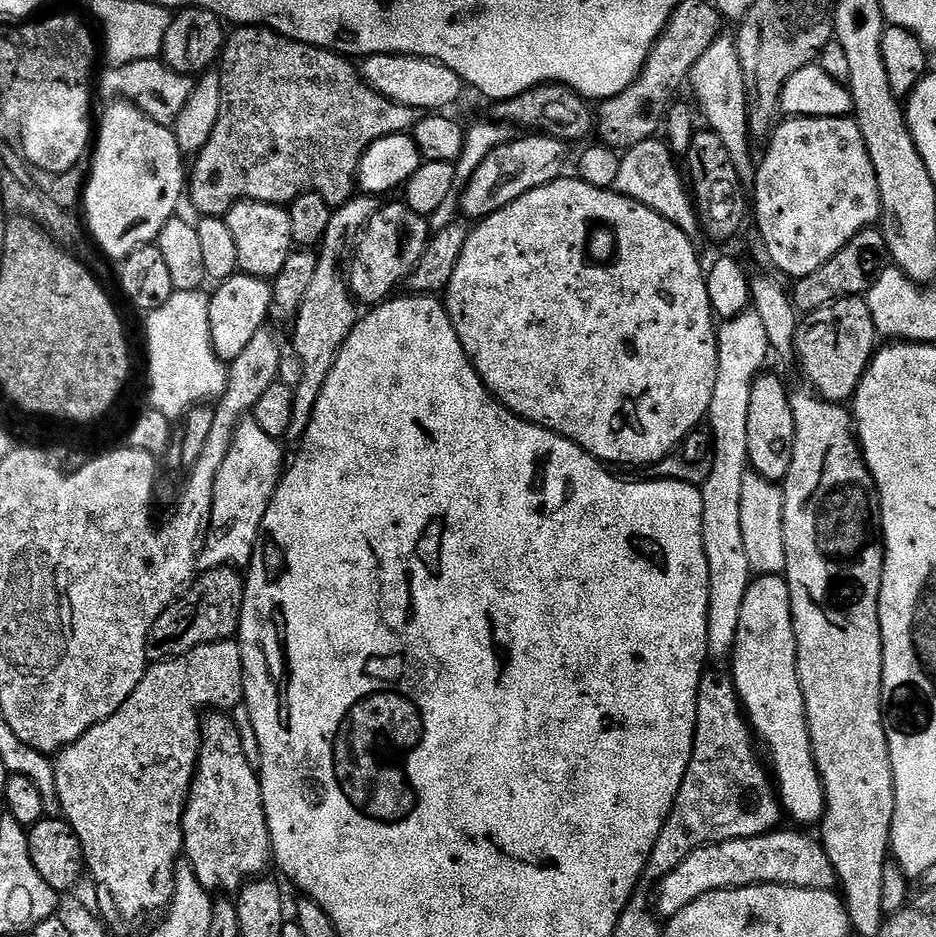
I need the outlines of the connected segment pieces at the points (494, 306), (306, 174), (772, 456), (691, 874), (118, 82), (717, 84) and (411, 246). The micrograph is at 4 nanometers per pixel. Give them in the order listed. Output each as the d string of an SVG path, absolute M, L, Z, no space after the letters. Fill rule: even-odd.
M561 178L538 186L484 217L475 226L477 228L469 231L466 246L462 246L458 266L454 266L454 278L450 278L446 289L446 307L462 342L462 350L466 350L482 382L500 403L523 420L564 436L584 452L609 465L651 466L705 423L710 398L714 398L714 382L718 379L717 325L712 324L714 313L706 290L705 265L700 265L694 240L678 226L630 197L621 196L615 190L595 188L579 178Z
M240 26L236 32L227 37L222 53L222 65L219 69L220 81L222 82L222 114L218 114L218 126L214 126L214 134L210 134L210 142L202 146L202 150L196 153L190 164L190 175L186 180L186 196L197 208L200 216L227 217L231 210L240 200L253 200L254 202L266 202L287 206L294 198L298 198L304 192L317 192L326 198L326 202L333 206L345 204L358 192L358 177L360 175L360 159L366 154L366 150L374 142L378 142L387 136L399 136L411 133L418 119L417 109L410 106L402 106L382 94L378 94L365 82L361 69L356 68L351 59L342 56L338 52L331 52L325 48L315 48L312 44L303 44L297 40L291 40L285 36L279 36L268 28L255 26Z
M761 374L754 382L754 390L750 390L750 418L746 422L748 435L748 462L751 471L757 472L762 478L773 482L783 482L790 470L790 462L794 458L794 414L789 389L784 389L784 384L776 376Z
M773 830L748 839L704 844L694 849L679 866L657 883L656 896L654 892L655 911L661 917L671 918L686 910L690 902L708 893L745 888L752 884L790 885L793 888L833 891L838 884L836 871L823 843L800 832L780 831Z
M163 59L139 60L119 66L108 66L105 69L100 76L101 94L112 96L108 98L119 98L121 101L135 104L159 124L169 126L175 124L178 114L182 114L182 106L190 102L190 94L194 87L193 77L175 72L164 63Z
M721 34L719 38L717 38L717 40L715 40L715 42L712 43L712 45L710 46L710 50L706 50L706 54L702 54L702 58L698 58L698 62L694 62L694 70L692 71L690 75L688 75L688 84L690 85L690 89L692 88L693 94L696 95L697 105L695 104L695 107L698 109L698 112L699 112L698 107L700 107L701 113L699 112L699 115L702 117L702 120L703 120L702 115L704 115L704 120L706 123L708 123L705 125L707 125L710 131L712 131L714 134L718 134L718 138L722 138L722 143L725 144L726 150L727 152L729 152L731 160L734 161L734 166L738 170L738 178L740 179L740 185L742 185L742 187L745 190L755 189L756 169L758 167L758 164L757 164L757 161L754 159L754 156L752 160L751 142L753 143L753 141L750 139L750 129L748 126L748 117L750 115L750 89L749 89L748 84L744 80L744 71L742 70L742 66L740 65L740 59L738 58L738 54L736 53L736 42L735 42L735 39L733 39L731 35Z
M403 202L381 203L380 211L368 219L368 226L360 234L346 272L348 286L361 305L384 303L397 291L395 288L403 280L405 283L411 277L412 268L418 266L430 239L428 219L429 217L410 210L410 206Z

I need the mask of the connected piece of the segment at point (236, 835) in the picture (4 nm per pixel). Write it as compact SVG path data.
M224 710L209 711L200 722L200 753L198 754L198 762L196 763L196 776L192 779L192 789L188 795L188 805L184 807L183 855L186 857L186 863L194 870L198 882L202 882L202 886L210 894L235 893L237 890L243 888L248 881L263 877L267 873L264 871L267 870L268 864L270 868L274 860L272 839L270 838L268 819L266 818L266 810L264 809L264 799L262 798L262 790L260 789L260 778L257 769L246 759L246 750L242 750L242 734L238 730L238 726L233 722L231 715Z

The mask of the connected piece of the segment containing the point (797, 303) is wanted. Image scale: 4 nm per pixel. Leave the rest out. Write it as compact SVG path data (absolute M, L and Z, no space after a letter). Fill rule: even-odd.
M876 226L866 228L849 244L842 246L842 250L838 250L838 254L830 258L830 262L818 266L814 274L801 276L793 283L796 285L790 288L792 304L796 307L797 313L807 314L819 308L827 308L835 300L847 296L864 296L874 286L878 274L882 274L882 270L889 267L889 264L890 257L884 233Z

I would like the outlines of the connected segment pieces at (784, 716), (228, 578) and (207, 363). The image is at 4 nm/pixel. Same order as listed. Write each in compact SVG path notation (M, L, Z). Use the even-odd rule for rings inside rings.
M756 576L746 590L746 602L742 602L742 619L738 621L738 638L732 648L730 663L732 663L732 669L730 669L732 683L736 685L736 695L740 697L740 703L755 739L763 747L764 744L768 747L766 760L774 777L781 809L787 815L789 812L800 824L819 825L824 818L824 787L812 753L806 702L798 678L796 635L792 621L790 590L788 581L783 576Z
M231 566L201 571L168 611L154 622L146 650L149 661L173 660L203 644L233 639L239 633L245 577Z
M173 291L170 302L166 302L166 306L162 306L158 310L147 313L146 320L148 320L148 396L152 399L151 407L162 413L162 415L169 418L183 417L185 412L196 407L197 404L205 402L212 402L217 399L218 390L224 389L228 381L228 370L225 361L216 357L216 351L212 345L210 338L210 299L203 291L198 292L178 292Z

